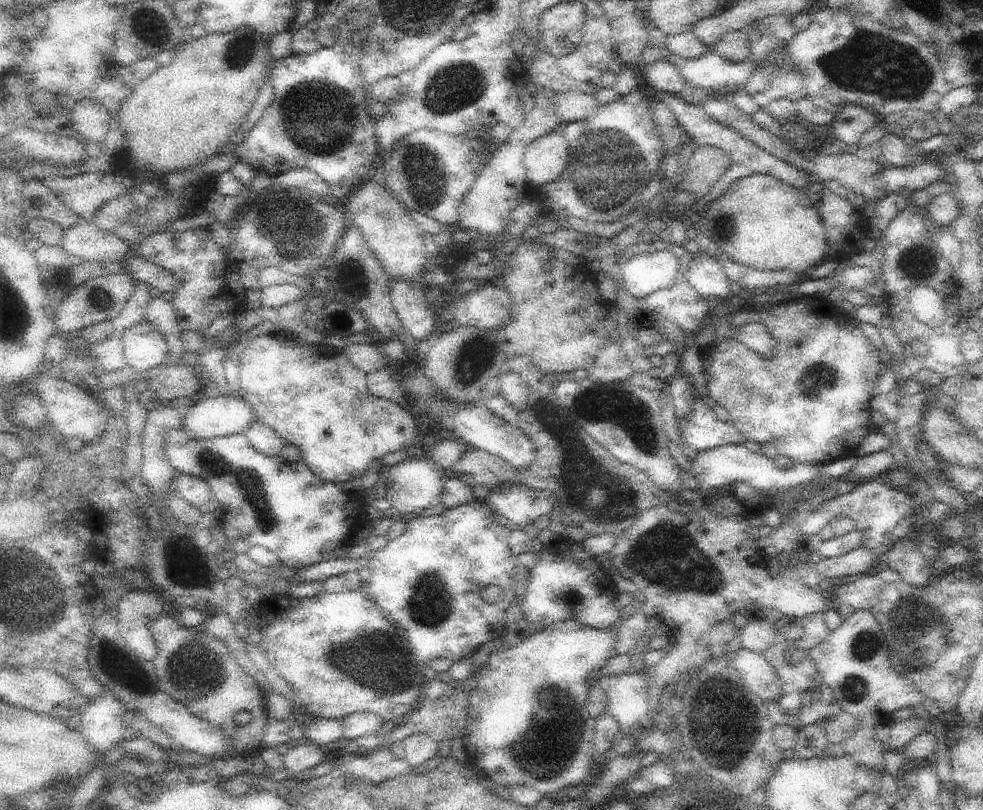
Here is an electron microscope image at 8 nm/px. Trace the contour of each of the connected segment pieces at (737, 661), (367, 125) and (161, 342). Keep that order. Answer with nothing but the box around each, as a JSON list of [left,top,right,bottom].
[[731,647,782,702],[237,42,378,200],[122,321,169,372]]

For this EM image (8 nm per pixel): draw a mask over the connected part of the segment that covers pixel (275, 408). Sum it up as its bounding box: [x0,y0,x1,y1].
[240,334,471,485]

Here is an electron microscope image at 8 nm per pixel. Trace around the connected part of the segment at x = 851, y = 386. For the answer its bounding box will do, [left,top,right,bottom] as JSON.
[700,295,884,464]

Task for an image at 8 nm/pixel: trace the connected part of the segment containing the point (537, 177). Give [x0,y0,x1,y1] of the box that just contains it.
[523,129,570,184]

